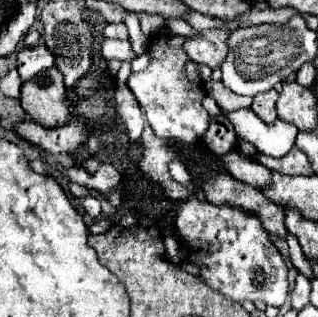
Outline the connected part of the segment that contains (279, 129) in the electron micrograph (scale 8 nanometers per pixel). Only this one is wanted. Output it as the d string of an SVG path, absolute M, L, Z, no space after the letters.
M240 108L230 112L228 120L232 122L238 140L250 142L260 154L272 158L282 158L284 154L290 152L290 148L296 142L298 130L294 130L290 122L282 122L278 118L276 122L266 124L250 108Z

